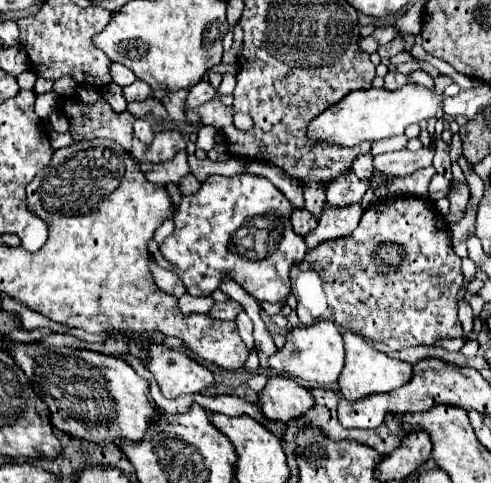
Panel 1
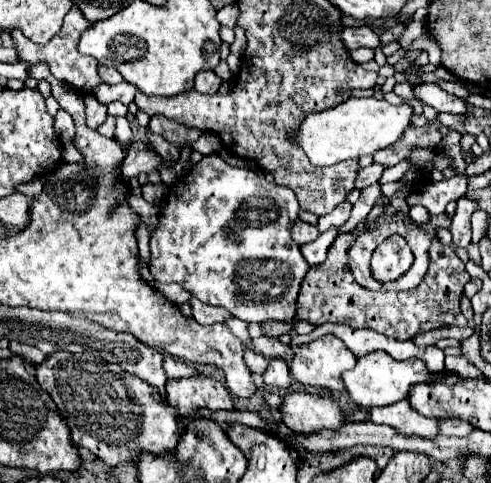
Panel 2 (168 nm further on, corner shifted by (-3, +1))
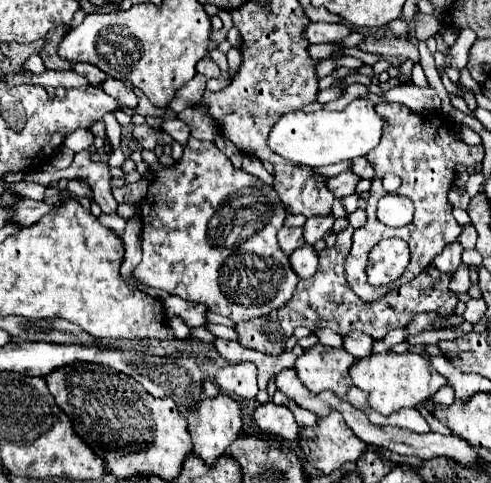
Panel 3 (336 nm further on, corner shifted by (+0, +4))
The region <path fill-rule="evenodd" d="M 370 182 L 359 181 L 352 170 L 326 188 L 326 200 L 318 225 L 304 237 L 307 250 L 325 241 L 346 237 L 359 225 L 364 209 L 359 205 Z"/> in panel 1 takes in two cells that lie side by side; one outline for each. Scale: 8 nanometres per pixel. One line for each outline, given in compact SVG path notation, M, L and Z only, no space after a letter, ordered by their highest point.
M352 170L347 172L341 179L336 180L326 188L326 205L330 208L350 208L359 204L361 198L368 192L370 182L359 181Z
M359 204L343 209L324 205L321 217L318 218L318 225L304 237L307 250L311 251L325 241L346 237L347 234L353 233L363 213L364 209Z

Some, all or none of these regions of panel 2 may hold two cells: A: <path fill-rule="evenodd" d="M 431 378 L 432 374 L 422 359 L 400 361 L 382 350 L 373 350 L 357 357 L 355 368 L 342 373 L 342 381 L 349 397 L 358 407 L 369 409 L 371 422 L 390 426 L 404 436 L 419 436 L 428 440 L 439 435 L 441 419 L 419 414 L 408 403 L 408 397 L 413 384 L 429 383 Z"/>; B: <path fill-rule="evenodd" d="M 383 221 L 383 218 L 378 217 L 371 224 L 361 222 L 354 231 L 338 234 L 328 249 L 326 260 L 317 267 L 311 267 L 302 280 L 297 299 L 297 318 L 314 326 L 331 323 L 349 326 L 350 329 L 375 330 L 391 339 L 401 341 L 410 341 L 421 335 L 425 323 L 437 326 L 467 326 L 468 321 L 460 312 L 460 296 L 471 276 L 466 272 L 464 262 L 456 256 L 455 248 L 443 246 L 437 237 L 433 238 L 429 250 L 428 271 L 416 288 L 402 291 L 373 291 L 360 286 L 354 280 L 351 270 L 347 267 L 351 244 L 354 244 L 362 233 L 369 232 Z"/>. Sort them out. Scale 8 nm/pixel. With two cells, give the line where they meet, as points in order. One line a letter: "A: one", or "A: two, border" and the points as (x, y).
A: two, border (407, 398), (390, 403), (387, 406), (374, 406), (369, 409)
B: one

